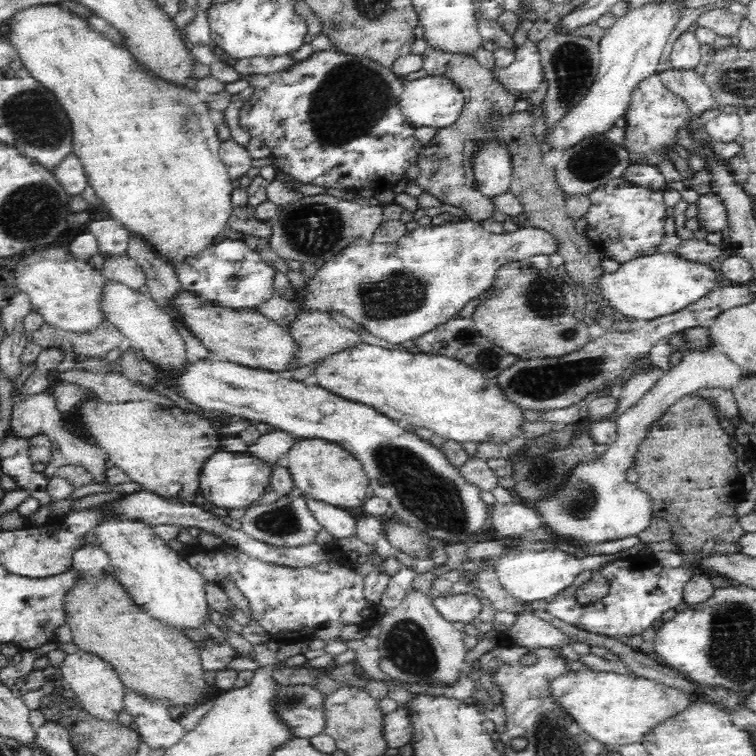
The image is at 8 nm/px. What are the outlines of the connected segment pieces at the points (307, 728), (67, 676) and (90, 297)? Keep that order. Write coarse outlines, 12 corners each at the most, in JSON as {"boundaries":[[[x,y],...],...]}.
{"boundaries":[[[309,684],[278,685],[276,720],[291,736],[323,732],[323,694]],[[88,651],[59,669],[76,700],[106,721],[124,712],[118,673]],[[68,246],[26,252],[17,290],[45,323],[101,323],[106,278]]]}

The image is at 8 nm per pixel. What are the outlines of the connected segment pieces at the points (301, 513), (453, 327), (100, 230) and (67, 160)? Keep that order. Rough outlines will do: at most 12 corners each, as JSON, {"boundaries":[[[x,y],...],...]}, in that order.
{"boundaries":[[[298,493],[248,506],[241,530],[287,547],[322,529]],[[453,318],[412,342],[496,378],[519,359]],[[116,219],[90,220],[99,254],[127,252],[129,232]],[[67,154],[52,171],[70,196],[89,186],[82,161]]]}

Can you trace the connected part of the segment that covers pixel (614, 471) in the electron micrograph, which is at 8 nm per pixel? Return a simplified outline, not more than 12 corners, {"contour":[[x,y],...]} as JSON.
{"contour":[[710,340],[616,420],[601,460],[540,502],[570,543],[637,536],[654,514],[626,471],[652,426],[746,372]]}

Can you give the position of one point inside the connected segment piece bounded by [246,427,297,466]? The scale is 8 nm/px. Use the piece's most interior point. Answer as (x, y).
(270, 448)

